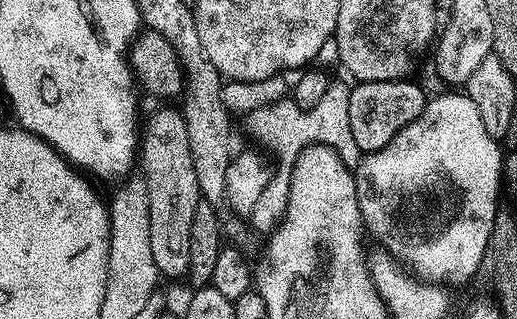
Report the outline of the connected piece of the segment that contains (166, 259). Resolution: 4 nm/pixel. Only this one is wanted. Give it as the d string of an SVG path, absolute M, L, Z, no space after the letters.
M158 109L146 121L140 133L140 177L146 181L148 206L151 211L151 247L156 267L163 278L183 277L190 271L190 239L192 218L196 215L198 202L203 200L200 183L196 183L196 167L192 167L192 147L188 147L188 127L181 112L174 109Z

